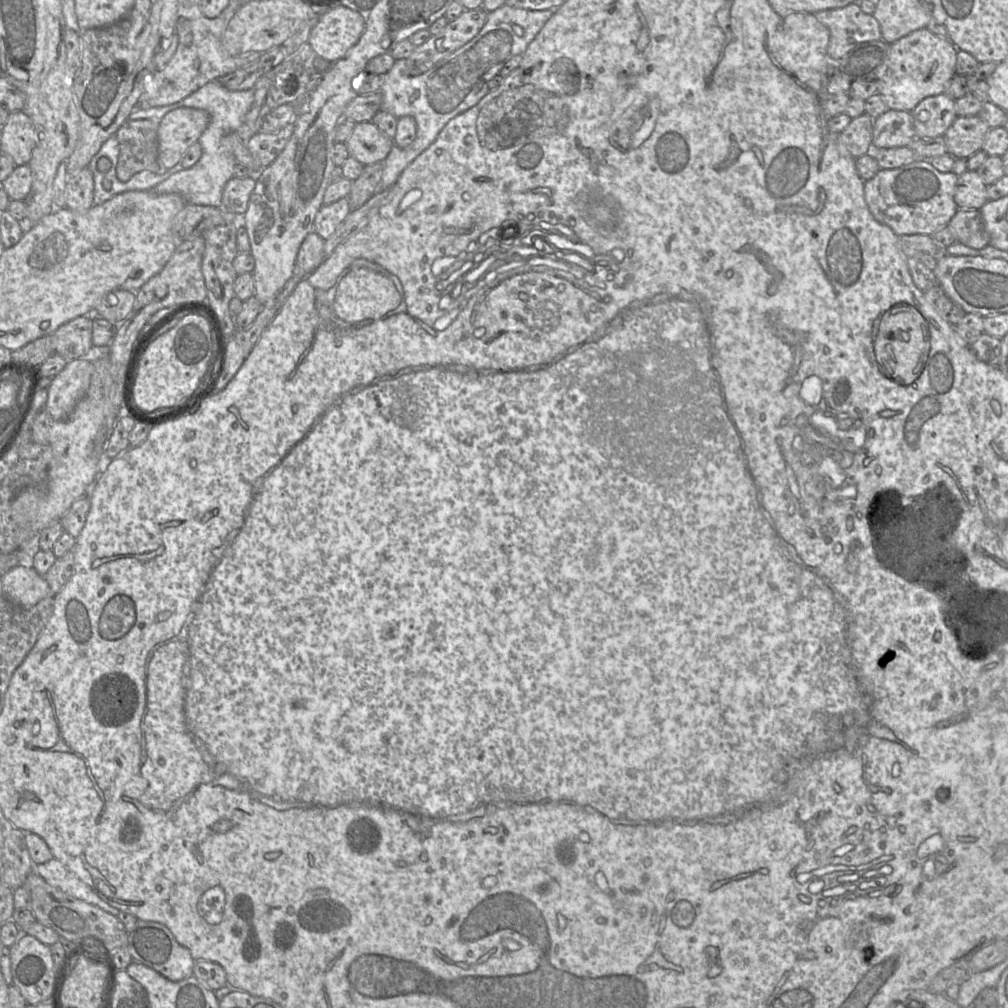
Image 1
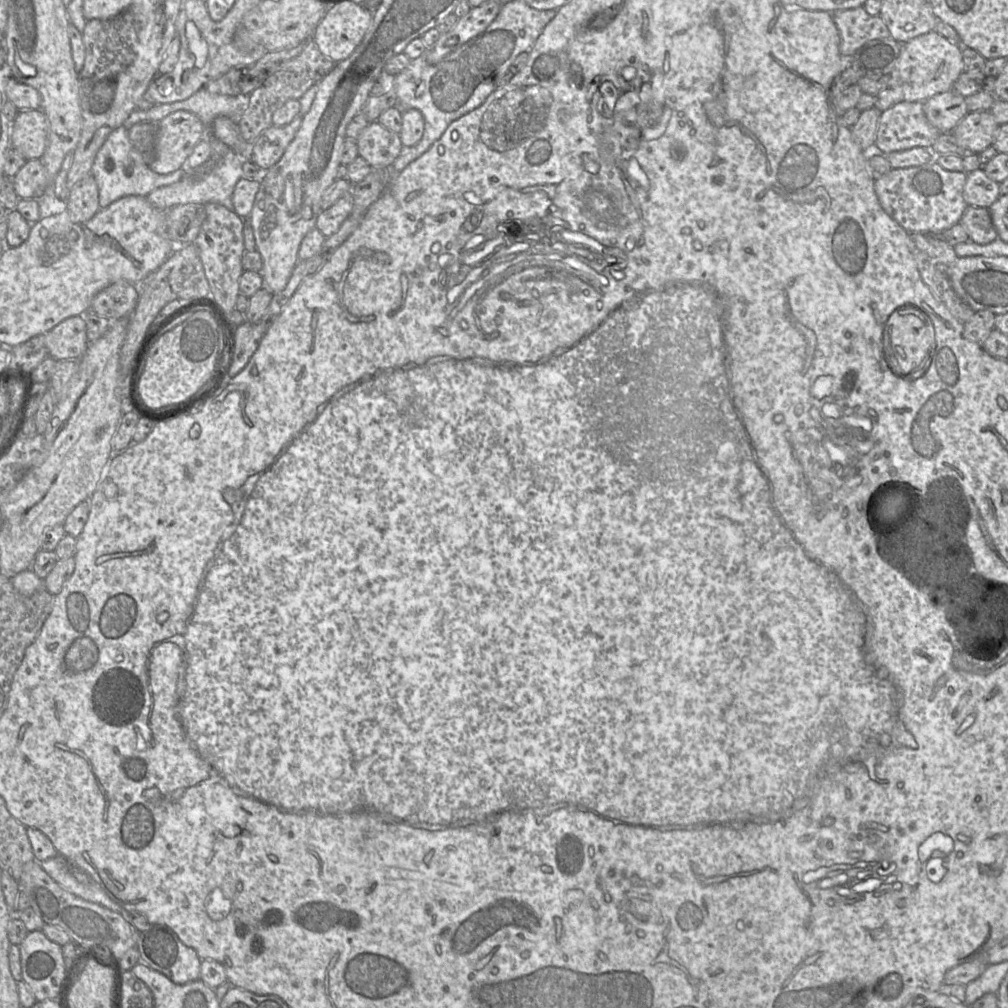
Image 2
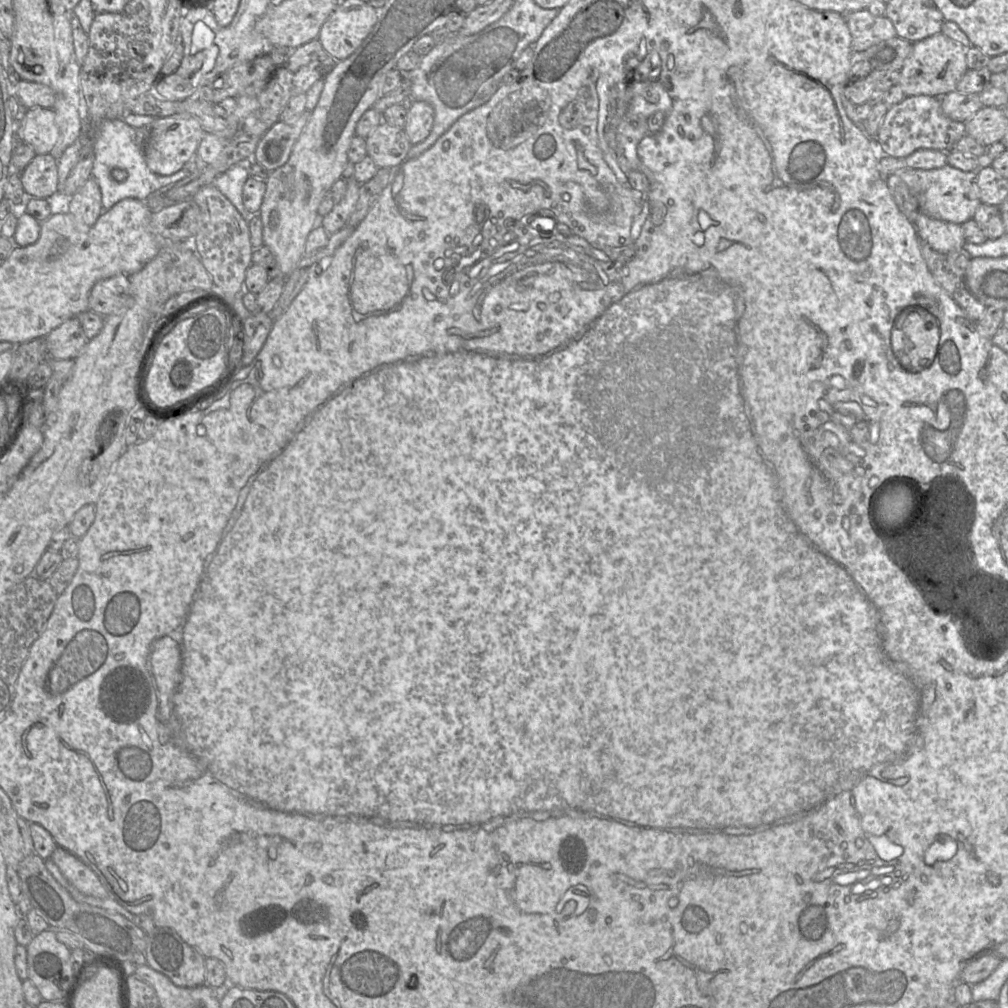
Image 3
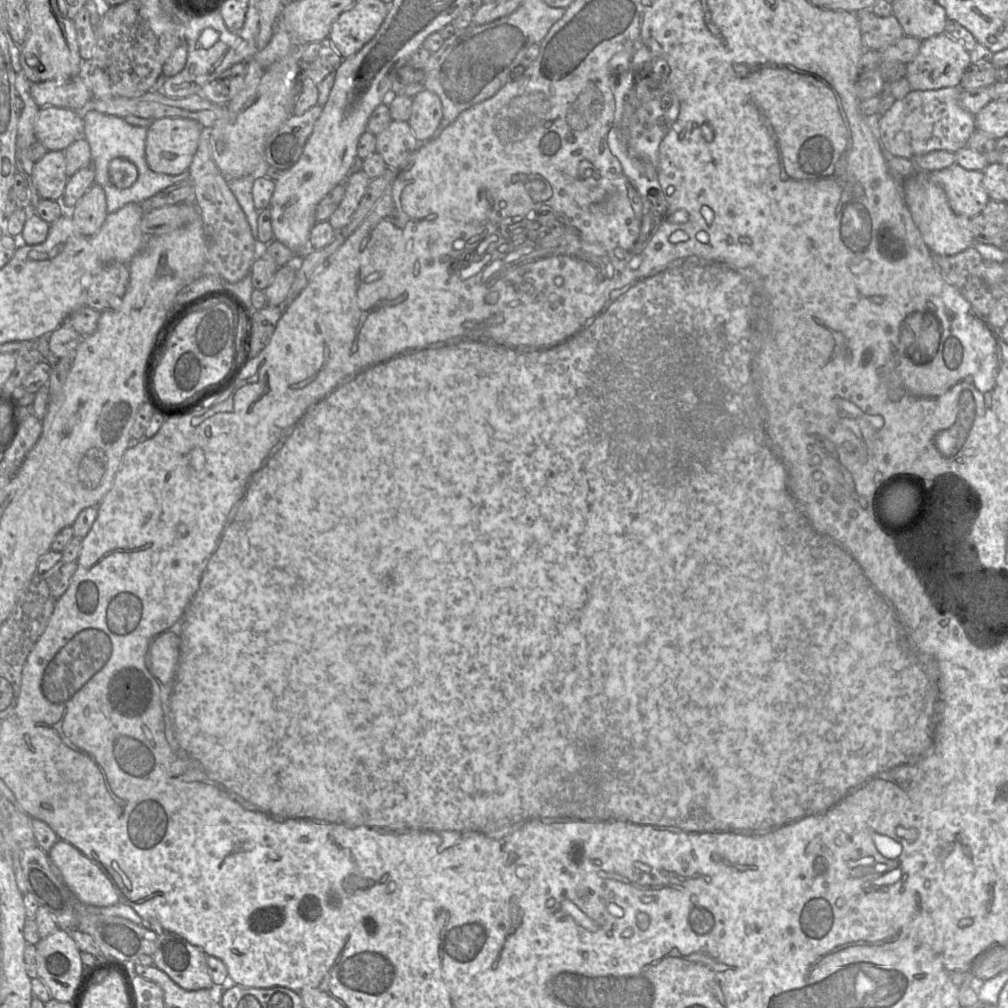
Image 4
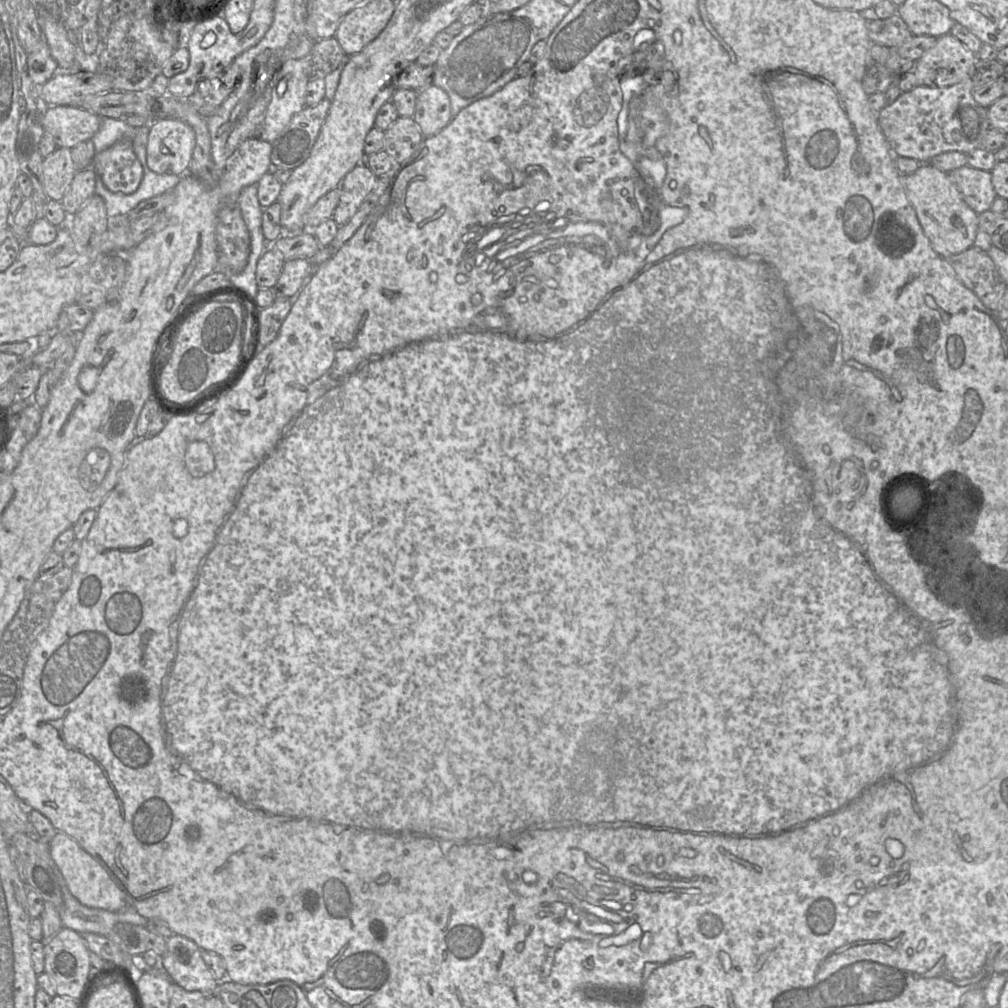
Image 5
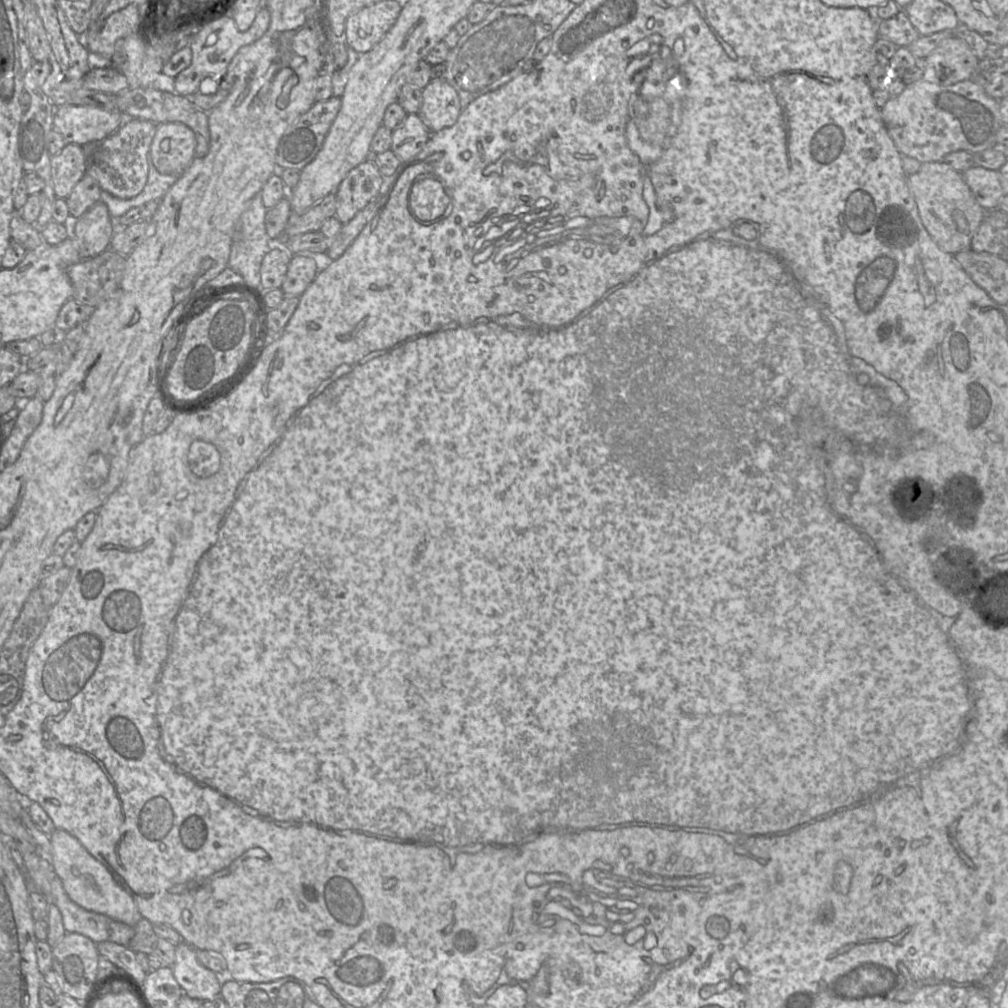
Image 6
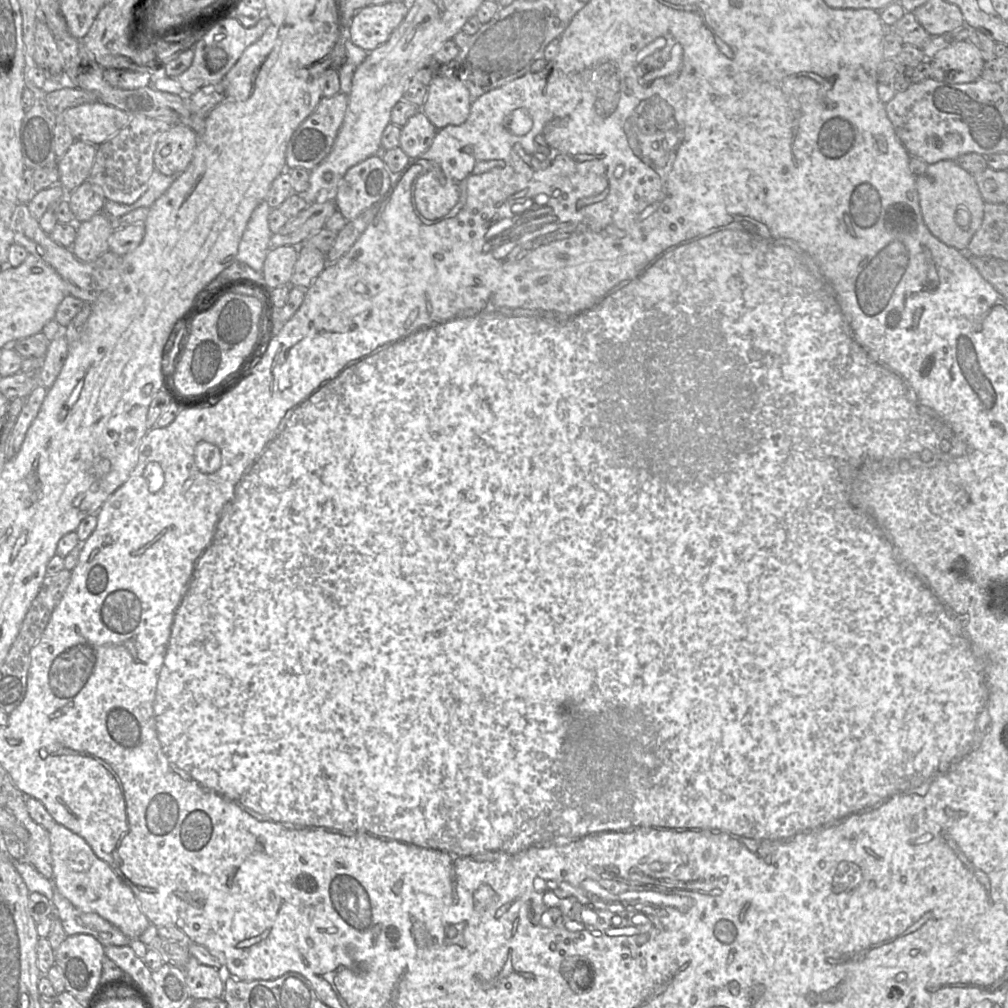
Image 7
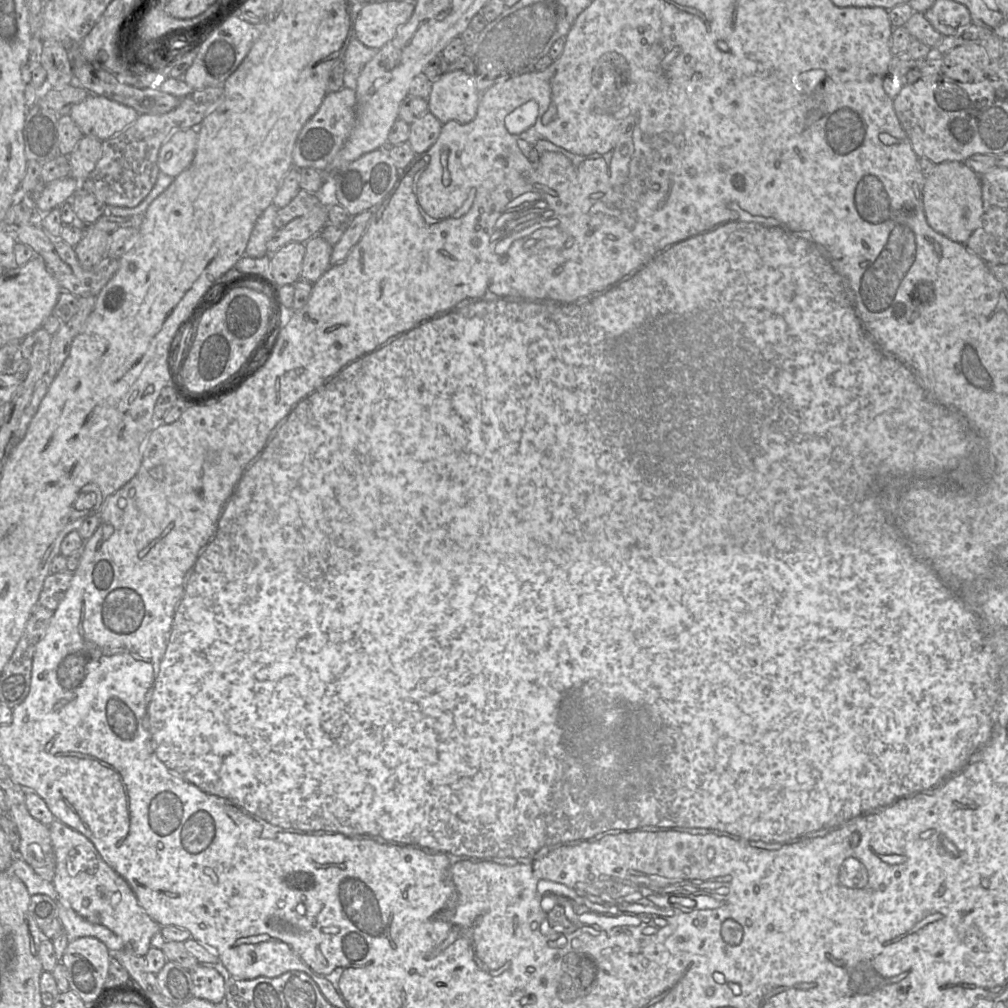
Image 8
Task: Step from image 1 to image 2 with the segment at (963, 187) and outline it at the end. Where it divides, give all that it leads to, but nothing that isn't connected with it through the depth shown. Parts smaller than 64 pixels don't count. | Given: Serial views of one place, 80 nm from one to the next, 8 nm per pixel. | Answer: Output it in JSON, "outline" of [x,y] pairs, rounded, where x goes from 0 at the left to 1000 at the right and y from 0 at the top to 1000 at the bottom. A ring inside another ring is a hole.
{"outline":[[[975,167],[959,172],[955,195],[961,204],[980,206],[992,193],[992,183],[982,178]]]}

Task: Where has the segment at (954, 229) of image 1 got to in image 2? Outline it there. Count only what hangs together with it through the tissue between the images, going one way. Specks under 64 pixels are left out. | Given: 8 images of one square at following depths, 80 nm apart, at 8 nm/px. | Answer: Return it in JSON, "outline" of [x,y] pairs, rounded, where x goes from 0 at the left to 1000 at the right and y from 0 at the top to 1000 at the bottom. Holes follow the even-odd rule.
{"outline":[[[960,203],[951,221],[956,224],[964,240],[980,242],[990,235],[979,205]]]}

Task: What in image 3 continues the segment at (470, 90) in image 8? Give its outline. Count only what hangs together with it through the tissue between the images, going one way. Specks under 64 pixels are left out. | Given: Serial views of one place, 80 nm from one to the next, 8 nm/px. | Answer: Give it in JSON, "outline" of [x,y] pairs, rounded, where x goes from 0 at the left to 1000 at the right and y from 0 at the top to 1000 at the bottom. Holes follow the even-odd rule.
{"outline":[[[407,99],[401,130],[409,144],[422,139],[428,131],[431,121],[431,108],[427,103],[416,99]]]}

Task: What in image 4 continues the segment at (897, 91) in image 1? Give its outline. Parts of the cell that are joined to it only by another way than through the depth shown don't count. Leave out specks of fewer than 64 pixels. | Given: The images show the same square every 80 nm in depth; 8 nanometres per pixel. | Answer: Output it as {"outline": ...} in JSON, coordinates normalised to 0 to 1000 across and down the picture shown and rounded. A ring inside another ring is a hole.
{"outline":[[[935,33],[915,41],[910,56],[899,63],[899,77],[905,89],[928,89],[952,85],[954,76],[963,63],[962,52],[957,49],[955,44],[939,33]]]}

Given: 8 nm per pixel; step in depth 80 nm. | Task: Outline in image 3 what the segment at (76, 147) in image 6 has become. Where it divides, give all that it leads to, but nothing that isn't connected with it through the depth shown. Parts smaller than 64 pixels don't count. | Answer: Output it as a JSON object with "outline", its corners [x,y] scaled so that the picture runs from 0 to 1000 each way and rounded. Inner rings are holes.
{"outline":[[[50,152],[36,153],[20,177],[27,193],[46,197],[59,189],[58,159]]]}

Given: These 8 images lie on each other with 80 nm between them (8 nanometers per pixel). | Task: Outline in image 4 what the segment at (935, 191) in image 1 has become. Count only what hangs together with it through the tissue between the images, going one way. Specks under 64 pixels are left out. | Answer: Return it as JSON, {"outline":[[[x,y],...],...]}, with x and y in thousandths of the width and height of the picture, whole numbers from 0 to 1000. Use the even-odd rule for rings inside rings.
{"outline":[[[951,163],[922,171],[922,177],[933,184],[943,207],[951,213],[965,216],[972,212],[982,196],[975,185],[974,169],[961,169]]]}

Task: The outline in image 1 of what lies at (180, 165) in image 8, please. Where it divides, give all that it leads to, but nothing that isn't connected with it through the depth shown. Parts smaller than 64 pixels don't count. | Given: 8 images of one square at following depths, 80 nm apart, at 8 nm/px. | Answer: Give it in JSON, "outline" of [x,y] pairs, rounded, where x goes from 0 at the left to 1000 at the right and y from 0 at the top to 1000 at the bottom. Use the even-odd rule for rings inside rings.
{"outline":[[[179,106],[167,111],[157,124],[157,158],[160,166],[164,169],[179,166],[182,154],[197,139],[207,121],[207,113],[195,107]]]}

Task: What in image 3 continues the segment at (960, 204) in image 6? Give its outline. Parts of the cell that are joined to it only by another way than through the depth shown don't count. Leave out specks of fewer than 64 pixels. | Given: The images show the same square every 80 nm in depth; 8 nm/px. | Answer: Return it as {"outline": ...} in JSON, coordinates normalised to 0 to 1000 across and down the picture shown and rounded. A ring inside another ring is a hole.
{"outline":[[[912,211],[906,220],[914,239],[934,251],[954,248],[958,238],[953,222],[939,220]]]}

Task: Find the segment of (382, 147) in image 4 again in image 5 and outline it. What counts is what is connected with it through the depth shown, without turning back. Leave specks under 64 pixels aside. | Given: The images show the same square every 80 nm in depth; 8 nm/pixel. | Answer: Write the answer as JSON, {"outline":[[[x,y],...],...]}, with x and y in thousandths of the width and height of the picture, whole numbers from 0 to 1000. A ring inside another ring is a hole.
{"outline":[[[395,116],[381,130],[381,146],[395,163],[403,161],[418,145],[421,135],[410,116]]]}

